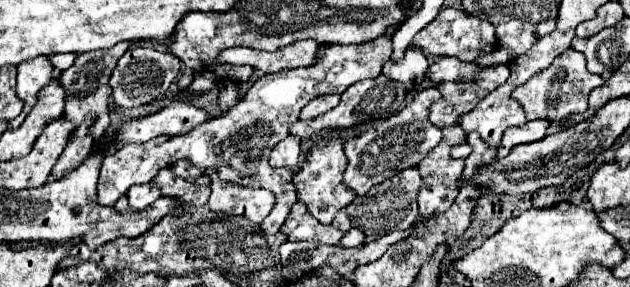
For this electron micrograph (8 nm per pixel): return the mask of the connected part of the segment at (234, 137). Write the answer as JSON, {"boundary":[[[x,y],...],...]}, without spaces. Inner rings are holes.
{"boundary":[[[390,28],[388,36],[356,46],[320,46],[318,64],[260,76],[232,110],[202,122],[192,132],[182,136],[156,136],[144,144],[132,144],[110,152],[104,158],[98,178],[98,204],[114,206],[116,200],[130,190],[130,186],[148,184],[160,168],[172,166],[176,160],[186,158],[200,170],[214,168],[224,182],[270,190],[276,196],[276,204],[260,226],[266,234],[276,234],[282,228],[292,204],[296,202],[296,188],[292,184],[292,170],[270,168],[270,150],[290,134],[290,126],[298,120],[302,106],[306,106],[310,100],[324,94],[344,94],[348,86],[366,78],[376,78],[382,66],[390,60],[390,36],[394,30],[396,28]]]}

